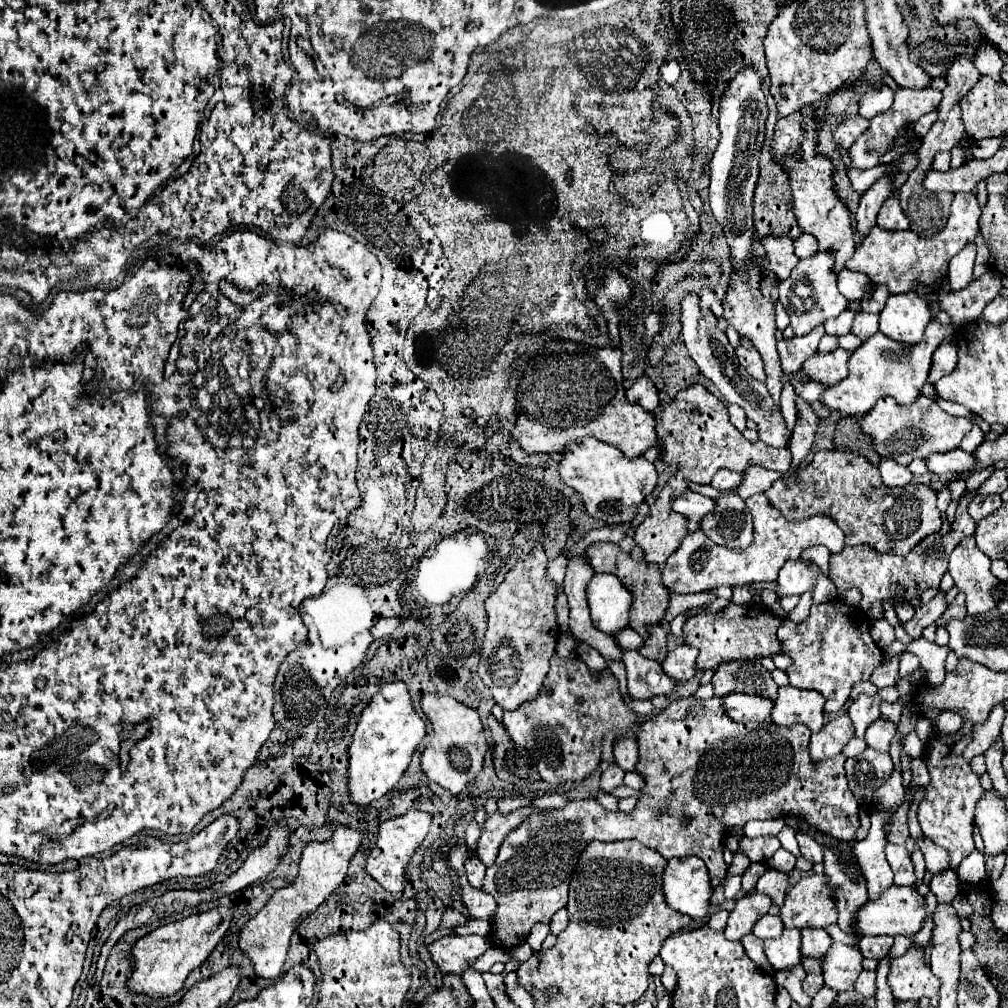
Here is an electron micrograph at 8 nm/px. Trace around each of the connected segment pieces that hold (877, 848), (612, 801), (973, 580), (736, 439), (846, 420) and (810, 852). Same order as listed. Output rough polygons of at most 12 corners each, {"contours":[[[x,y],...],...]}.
{"contours":[[[872,812],[868,836],[854,842],[870,900],[892,886],[886,864],[884,816]],[[599,791],[595,799],[608,811],[618,810],[620,799]],[[964,538],[948,572],[966,596],[968,614],[998,608],[1000,580],[990,558]],[[690,386],[654,410],[664,460],[710,484],[720,468],[786,474],[788,448],[750,444]],[[844,416],[834,434],[836,448],[850,448],[880,464],[874,442],[858,416]],[[796,834],[802,858],[822,862],[822,846],[814,838]]]}

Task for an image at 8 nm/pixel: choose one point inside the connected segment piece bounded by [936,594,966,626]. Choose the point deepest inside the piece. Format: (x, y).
(957, 610)

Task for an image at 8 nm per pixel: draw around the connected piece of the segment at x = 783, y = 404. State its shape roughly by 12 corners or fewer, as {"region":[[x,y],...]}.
{"region":[[791,380],[784,386],[780,410],[792,434],[796,423],[795,391]]}

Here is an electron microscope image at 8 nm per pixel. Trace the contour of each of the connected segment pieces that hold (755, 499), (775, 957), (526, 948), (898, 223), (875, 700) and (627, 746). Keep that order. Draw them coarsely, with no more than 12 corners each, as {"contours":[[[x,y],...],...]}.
{"contours":[[[764,494],[744,500],[752,552],[702,530],[662,570],[676,594],[776,580],[814,544],[844,548],[844,530],[816,514],[788,522]],[[800,932],[764,940],[776,970],[800,964]],[[526,941],[512,948],[510,953],[519,965],[534,954]],[[890,196],[878,214],[884,230],[906,230],[900,200]],[[858,696],[848,708],[854,736],[880,718],[880,696]],[[624,736],[614,744],[614,760],[622,770],[636,770],[638,744]]]}

